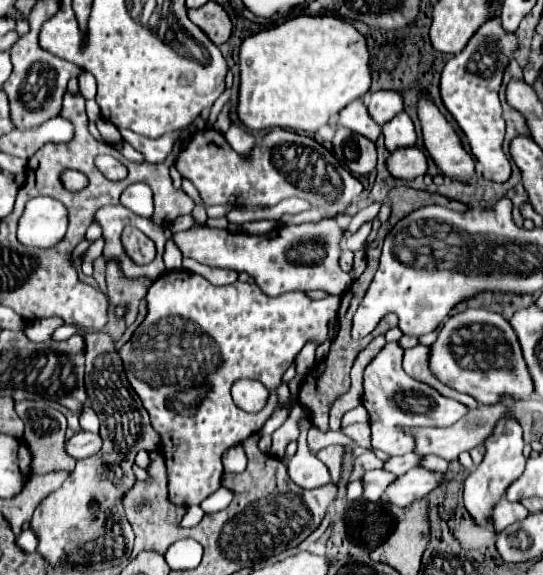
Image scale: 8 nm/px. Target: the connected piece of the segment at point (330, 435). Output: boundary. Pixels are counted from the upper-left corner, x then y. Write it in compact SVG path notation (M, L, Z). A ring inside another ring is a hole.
M311 426L307 435L307 443L310 449L318 452L329 445L351 446L353 440L347 437L342 430L322 432L317 427Z

